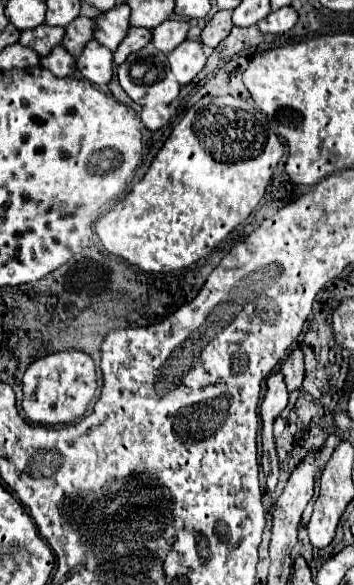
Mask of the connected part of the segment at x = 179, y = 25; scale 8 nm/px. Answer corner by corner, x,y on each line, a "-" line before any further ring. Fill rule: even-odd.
166,20
152,30
152,44
160,52
172,52
180,42
186,40
188,22
184,20

